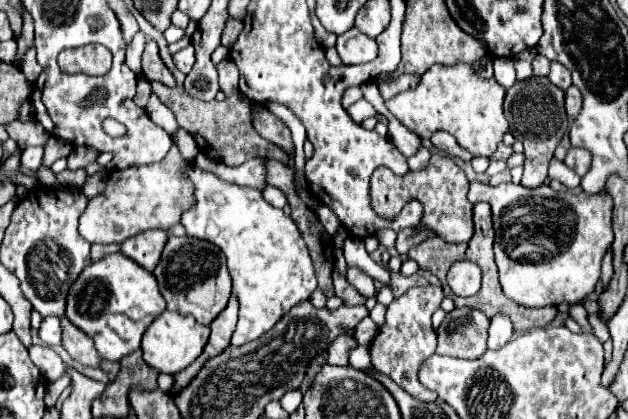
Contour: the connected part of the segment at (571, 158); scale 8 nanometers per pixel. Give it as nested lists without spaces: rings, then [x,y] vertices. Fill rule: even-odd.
[[[570,148],[566,158],[564,158],[564,164],[568,168],[572,168],[576,174],[584,176],[590,169],[592,162],[592,156],[588,150],[580,150],[580,148]]]

